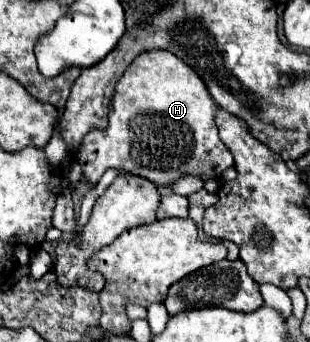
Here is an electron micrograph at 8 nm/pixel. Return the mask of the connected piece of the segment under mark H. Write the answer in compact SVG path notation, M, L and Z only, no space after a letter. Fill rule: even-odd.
M145 50L125 70L115 86L105 130L89 130L79 146L83 176L97 184L109 168L141 174L157 186L171 186L183 176L199 176L203 182L233 164L215 126L217 104L203 80L183 60L167 50Z

